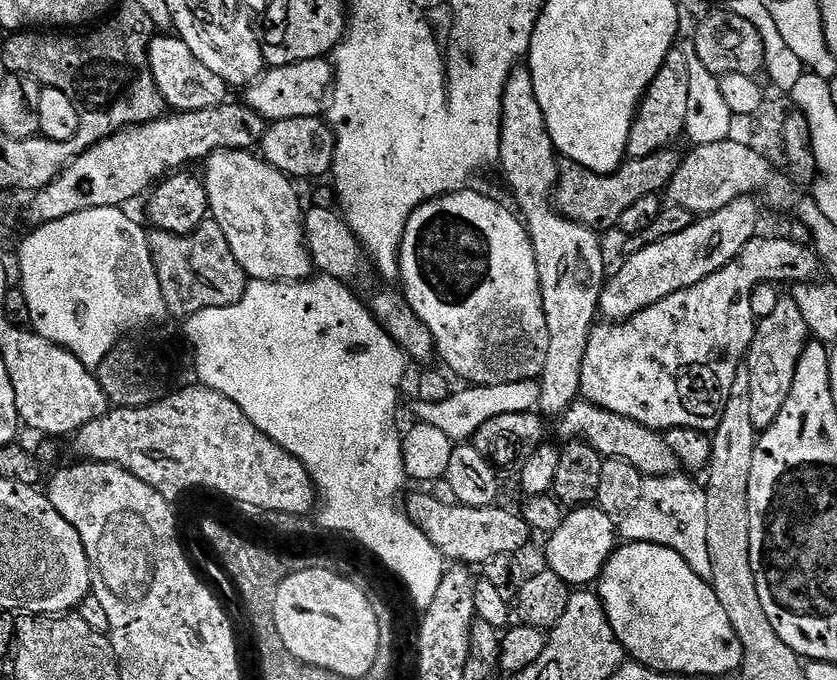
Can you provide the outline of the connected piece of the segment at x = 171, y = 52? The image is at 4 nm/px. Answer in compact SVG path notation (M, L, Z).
M157 34L153 36L148 47L150 70L154 74L154 82L160 93L164 95L164 103L176 112L197 112L210 110L214 106L225 103L229 99L230 86L214 70L202 66L198 58L186 46L186 42L175 34Z

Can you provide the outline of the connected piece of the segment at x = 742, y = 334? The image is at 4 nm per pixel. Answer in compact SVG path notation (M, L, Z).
M757 234L750 242L746 242L746 246L742 246L738 258L693 288L670 294L670 298L662 298L662 302L644 308L629 320L613 324L597 323L590 334L586 358L582 364L580 396L647 428L689 428L709 434L715 432L730 398L734 378L748 355L752 333L756 331L758 317L750 306L754 290L759 284L776 280L812 282L820 271L820 259L811 247L796 244L789 238L779 240L776 236L768 236L763 240L763 235Z

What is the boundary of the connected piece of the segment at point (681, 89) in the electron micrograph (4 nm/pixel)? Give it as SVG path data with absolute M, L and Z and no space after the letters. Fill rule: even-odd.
M673 50L673 52L666 58L666 62L662 62L662 70L658 70L658 74L654 78L654 82L650 82L650 86L644 95L644 101L640 103L640 109L636 112L636 120L632 123L630 130L630 138L628 139L628 160L637 160L638 158L650 158L650 154L658 154L664 148L671 148L677 142L676 139L681 139L684 136L684 127L686 126L686 110L688 109L688 101L690 99L690 62L688 61L689 53L687 51Z

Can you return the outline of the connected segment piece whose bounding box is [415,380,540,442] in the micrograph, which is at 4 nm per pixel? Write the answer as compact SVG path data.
M539 380L506 382L506 386L464 386L461 389L461 392L460 389L453 391L446 402L417 403L415 419L442 430L442 434L453 442L468 442L475 437L477 430L490 422L490 418L498 418L501 414L536 412L540 406Z

